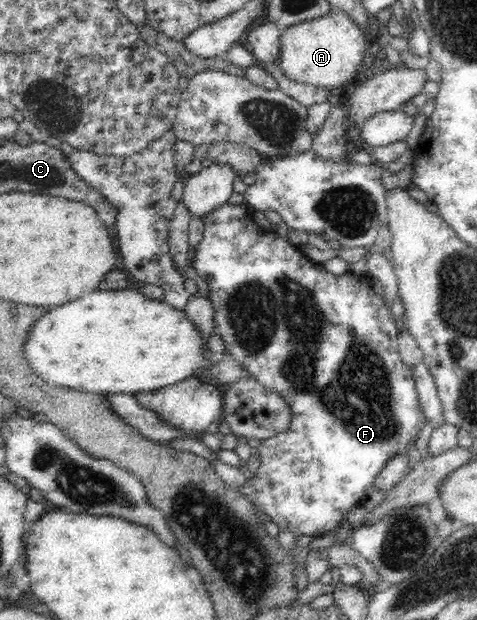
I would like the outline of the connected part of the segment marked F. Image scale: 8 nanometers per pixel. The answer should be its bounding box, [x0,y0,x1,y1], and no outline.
[192,202,427,536]

